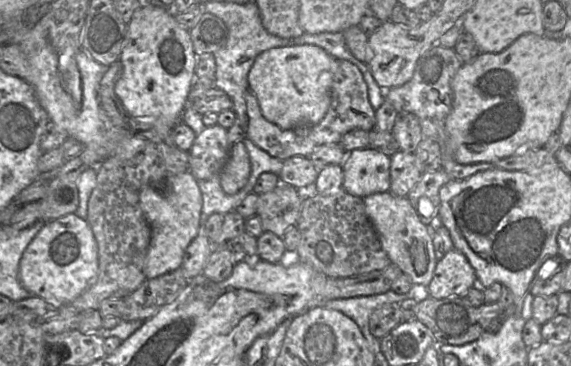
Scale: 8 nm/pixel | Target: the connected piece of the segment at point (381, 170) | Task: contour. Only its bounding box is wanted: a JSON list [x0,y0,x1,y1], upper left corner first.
[343,148,390,196]

